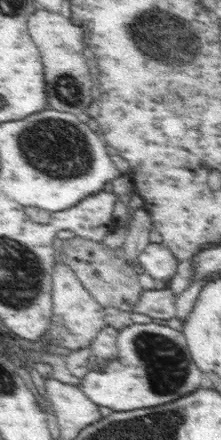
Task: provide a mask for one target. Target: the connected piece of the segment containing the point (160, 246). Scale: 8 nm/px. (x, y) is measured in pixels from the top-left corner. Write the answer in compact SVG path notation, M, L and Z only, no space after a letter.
M150 243L140 254L136 267L153 279L168 282L177 271L178 263L164 243Z

